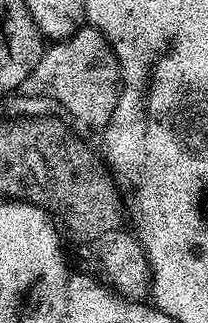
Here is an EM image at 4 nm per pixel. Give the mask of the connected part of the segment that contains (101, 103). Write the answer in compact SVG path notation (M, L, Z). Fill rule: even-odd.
M83 25L69 38L51 43L45 49L42 60L38 62L31 76L34 77L32 84L44 84L46 92L54 92L54 98L60 100L74 114L76 120L92 124L92 126L100 126L103 129L108 126L119 98L119 62L113 56L112 47L100 34L96 33L92 26Z

